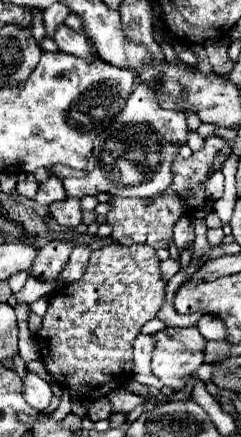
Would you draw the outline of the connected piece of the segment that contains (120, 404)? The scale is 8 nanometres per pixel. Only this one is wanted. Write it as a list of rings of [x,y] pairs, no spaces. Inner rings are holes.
[[[116,389],[108,395],[110,403],[114,405],[114,411],[124,411],[124,413],[130,413],[134,407],[138,407],[140,403],[144,403],[144,397],[140,395],[134,395],[134,393],[128,393],[124,389]]]

